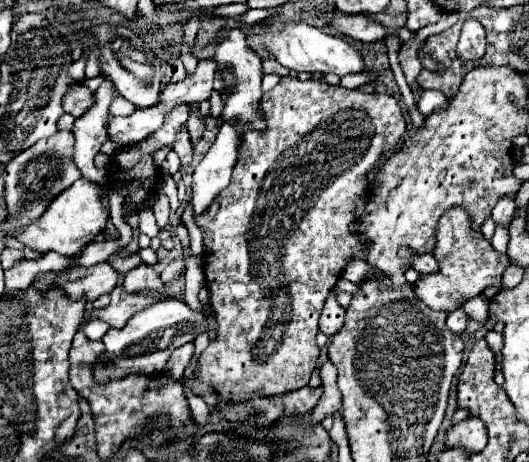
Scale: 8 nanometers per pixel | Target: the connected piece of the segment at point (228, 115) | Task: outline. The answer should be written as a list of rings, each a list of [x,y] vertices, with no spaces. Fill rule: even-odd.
[[[229,29],[227,37],[223,37],[217,45],[215,45],[215,53],[213,53],[213,61],[217,61],[217,77],[215,77],[215,89],[225,97],[225,107],[221,111],[223,119],[233,119],[237,117],[239,127],[243,129],[245,123],[251,123],[253,129],[265,129],[265,123],[261,119],[261,109],[259,109],[259,101],[261,101],[261,59],[257,53],[253,53],[253,49],[247,45],[245,33],[241,29]]]

